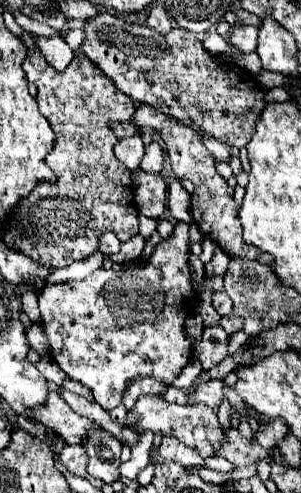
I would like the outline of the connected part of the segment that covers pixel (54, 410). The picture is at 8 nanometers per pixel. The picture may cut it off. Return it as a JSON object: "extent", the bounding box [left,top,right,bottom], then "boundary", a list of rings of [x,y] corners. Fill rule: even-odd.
{"extent":[36,392,102,444],"boundary":[[[50,392],[46,408],[38,408],[36,420],[56,430],[56,434],[62,436],[66,444],[86,444],[90,432],[102,430],[94,420],[78,416],[56,392]]]}

